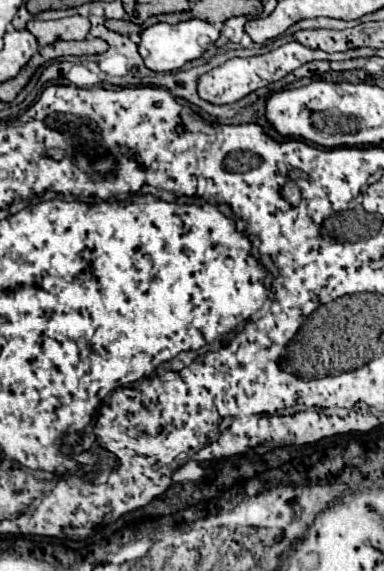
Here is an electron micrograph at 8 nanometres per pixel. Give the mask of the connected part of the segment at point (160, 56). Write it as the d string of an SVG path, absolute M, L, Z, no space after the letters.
M188 20L188 22L178 22L174 26L154 24L154 26L146 28L140 34L140 38L142 40L138 44L138 52L140 52L146 68L150 68L154 72L172 72L172 70L180 70L186 62L202 58L202 54L208 50L208 46L220 38L220 32L210 22Z

